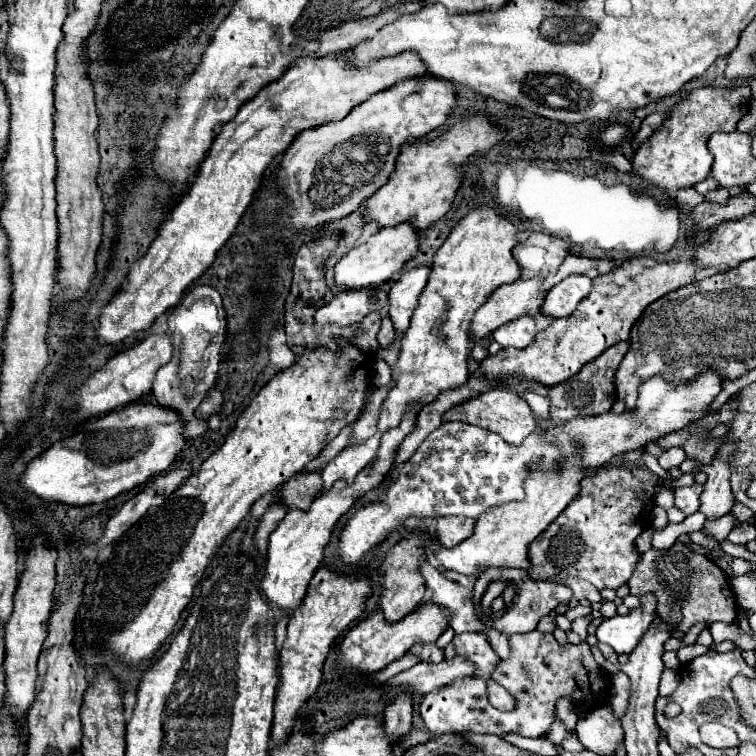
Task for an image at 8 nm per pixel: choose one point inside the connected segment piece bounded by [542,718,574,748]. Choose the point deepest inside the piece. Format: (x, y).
(558, 732)

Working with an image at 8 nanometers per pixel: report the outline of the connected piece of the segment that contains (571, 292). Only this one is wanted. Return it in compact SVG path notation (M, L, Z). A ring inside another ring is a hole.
M572 274L556 284L546 294L546 314L548 316L570 316L580 300L590 294L592 280L586 274Z

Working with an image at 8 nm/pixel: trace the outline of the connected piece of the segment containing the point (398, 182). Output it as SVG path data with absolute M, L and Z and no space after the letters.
M476 114L468 120L454 124L454 128L450 132L436 138L434 142L418 140L414 144L404 144L402 152L396 160L396 170L392 172L388 182L380 188L380 192L376 192L360 208L362 218L366 222L376 222L378 228L410 222L418 232L428 230L452 206L452 200L460 186L460 176L462 176L460 164L470 154L492 148L500 138L502 138L500 130L496 126L492 126L484 118L484 114Z

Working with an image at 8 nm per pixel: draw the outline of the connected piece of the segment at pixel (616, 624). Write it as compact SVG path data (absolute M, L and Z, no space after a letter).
M642 596L642 606L630 610L626 616L606 618L598 630L598 642L604 642L616 650L616 654L632 654L638 646L638 640L644 636L646 628L650 628L656 616L656 600L654 596Z

